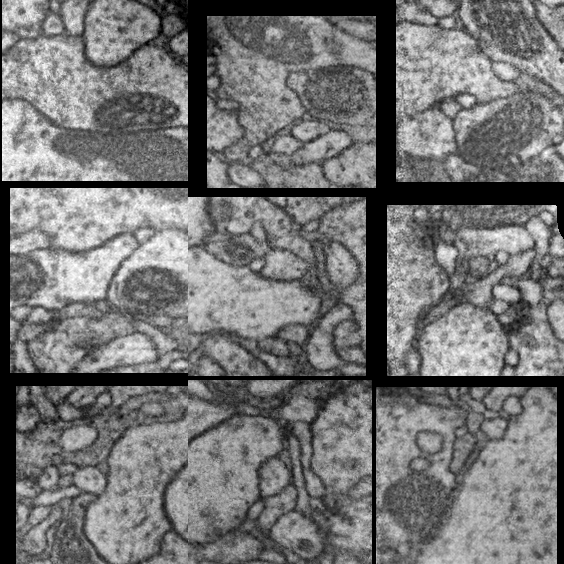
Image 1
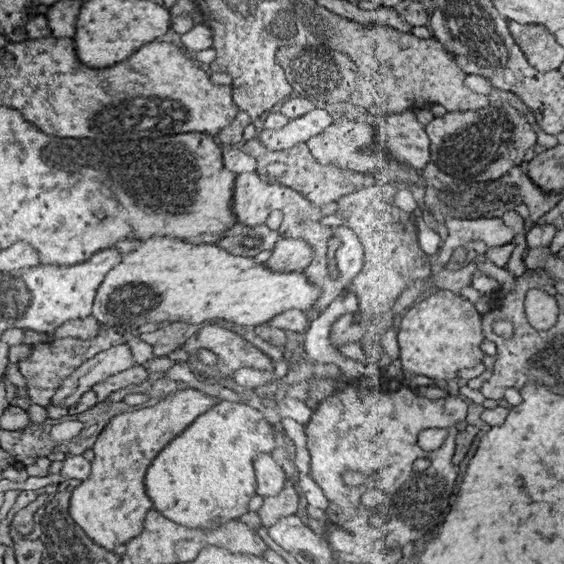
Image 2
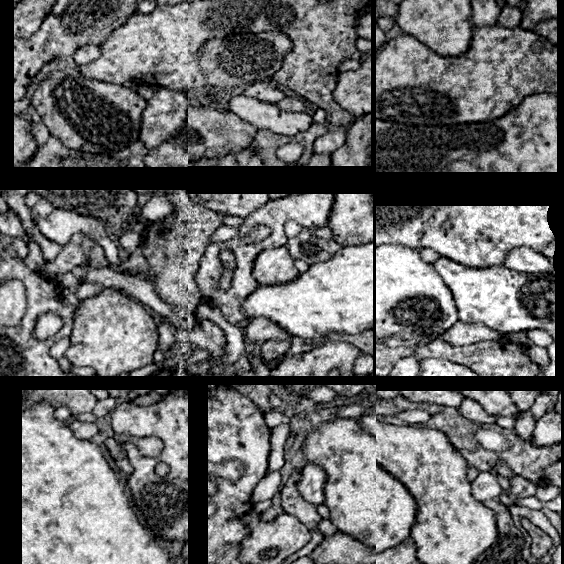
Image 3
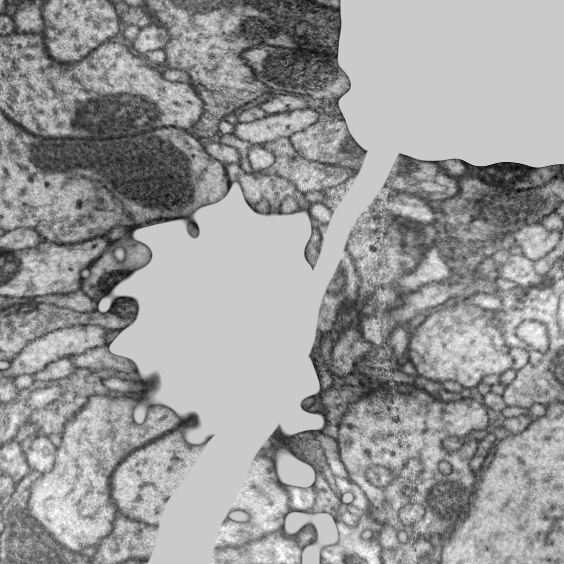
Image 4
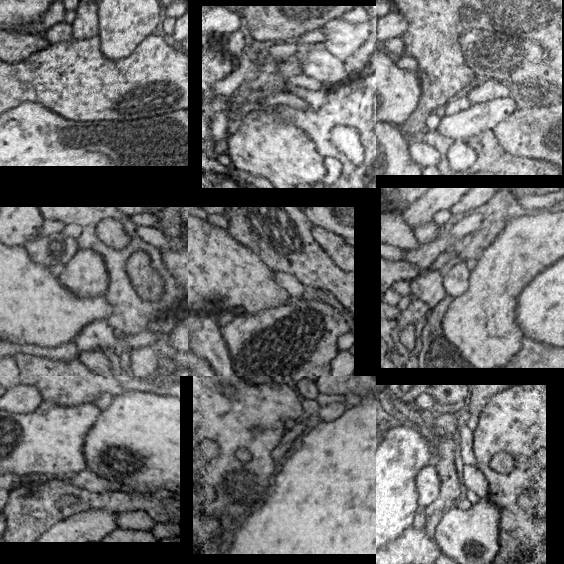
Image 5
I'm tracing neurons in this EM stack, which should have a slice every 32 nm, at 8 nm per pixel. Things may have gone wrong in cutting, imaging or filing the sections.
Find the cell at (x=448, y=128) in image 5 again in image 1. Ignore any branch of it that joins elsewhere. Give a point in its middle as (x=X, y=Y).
(x=335, y=141)

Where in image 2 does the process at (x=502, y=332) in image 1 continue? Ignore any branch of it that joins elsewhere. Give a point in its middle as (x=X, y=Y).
(x=440, y=337)

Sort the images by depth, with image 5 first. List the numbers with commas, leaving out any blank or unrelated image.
5, 4, 3, 2, 1

